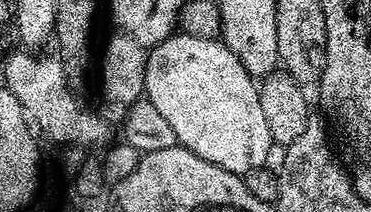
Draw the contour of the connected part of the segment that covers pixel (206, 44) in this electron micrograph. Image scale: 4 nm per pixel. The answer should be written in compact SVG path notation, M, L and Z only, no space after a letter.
M175 32L164 39L147 53L144 97L156 104L164 120L168 120L172 132L176 132L178 145L200 156L200 160L208 160L208 164L216 164L216 168L224 168L224 172L239 176L267 165L266 157L270 154L272 143L264 111L260 109L258 86L244 64L240 64L240 60L236 60L234 53L221 41L200 40L181 32Z

